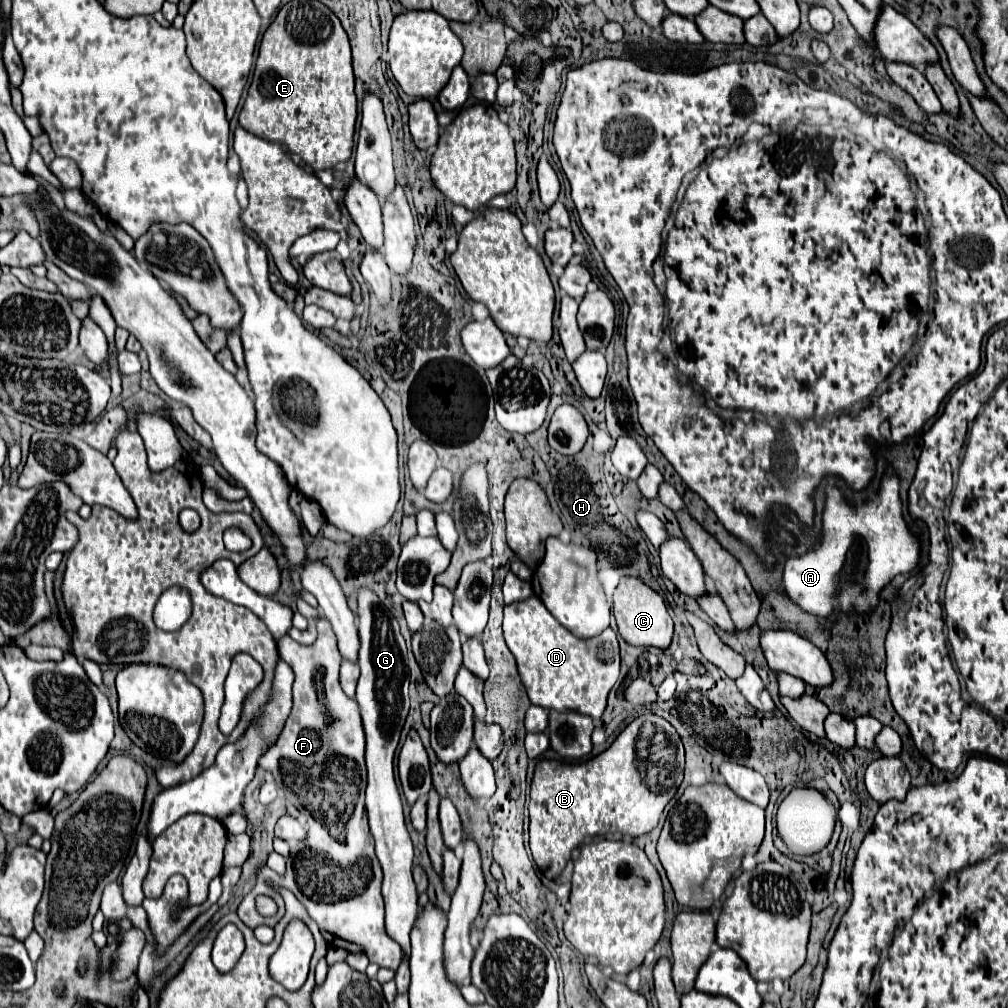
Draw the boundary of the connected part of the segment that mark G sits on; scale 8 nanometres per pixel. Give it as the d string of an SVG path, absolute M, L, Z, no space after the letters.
M357 589L357 633L359 653L357 663L361 677L357 681L357 705L365 729L365 761L367 761L367 813L369 827L375 837L375 855L383 869L383 899L385 899L385 929L387 935L397 941L409 957L409 933L421 913L419 893L411 875L413 869L413 845L405 827L403 805L393 775L393 757L409 711L409 667L407 647L399 631L397 619L383 607L377 593L371 589Z

